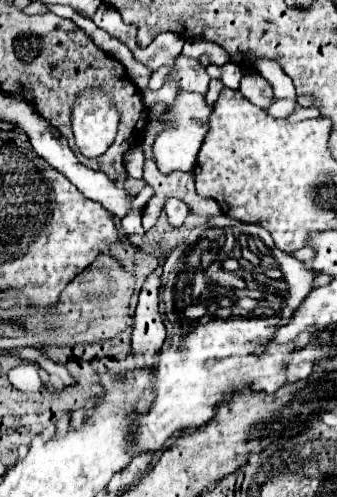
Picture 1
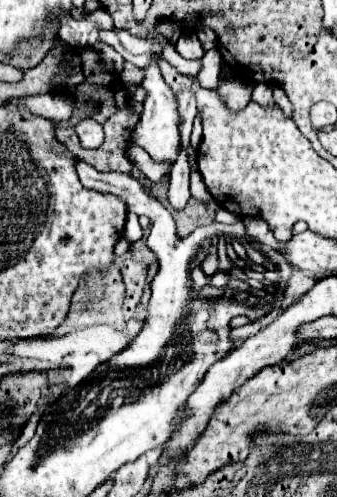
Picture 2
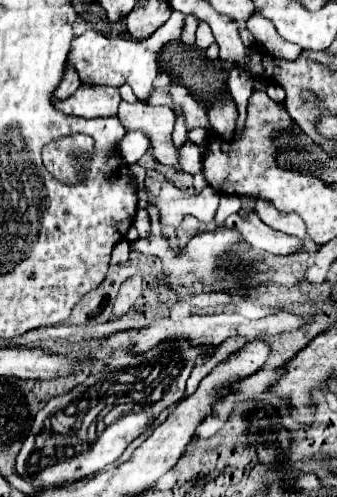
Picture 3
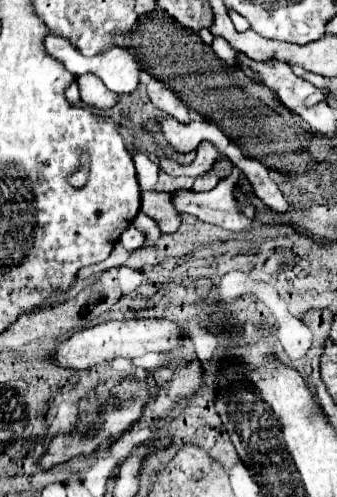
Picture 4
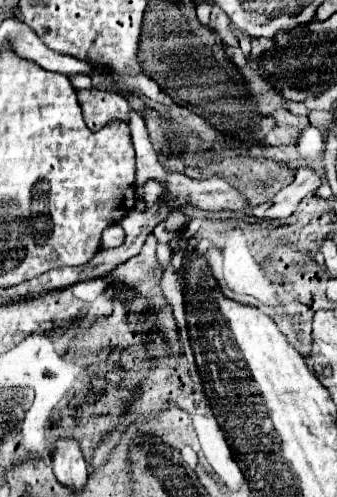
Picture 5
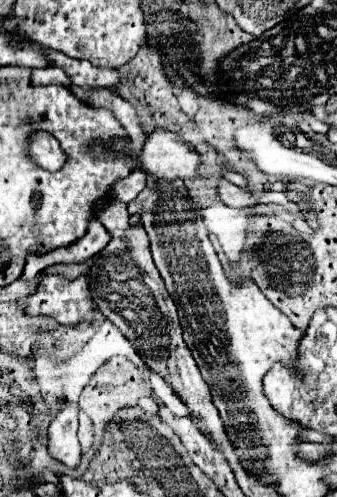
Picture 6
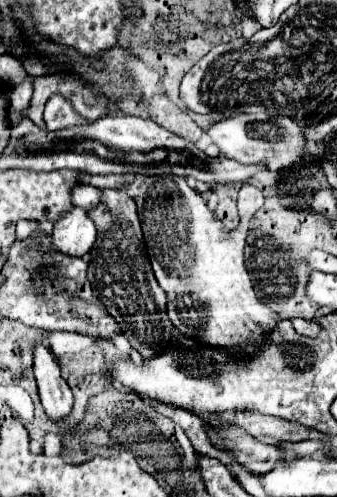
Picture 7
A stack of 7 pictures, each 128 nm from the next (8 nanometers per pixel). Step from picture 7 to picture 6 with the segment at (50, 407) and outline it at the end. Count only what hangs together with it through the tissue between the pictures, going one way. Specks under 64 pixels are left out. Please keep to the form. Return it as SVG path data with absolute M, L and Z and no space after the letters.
M62 404L62 408L54 414L48 426L48 452L52 458L62 462L68 468L80 466L80 442L76 438L78 432L78 412L76 404Z

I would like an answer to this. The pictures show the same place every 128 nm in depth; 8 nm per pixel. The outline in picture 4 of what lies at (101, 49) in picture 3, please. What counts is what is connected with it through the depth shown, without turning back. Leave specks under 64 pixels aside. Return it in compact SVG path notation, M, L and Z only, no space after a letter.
M48 36L46 40L46 50L48 54L52 54L52 58L64 62L66 70L72 72L74 76L82 76L82 74L96 74L104 84L106 88L110 88L112 92L120 94L120 92L134 92L138 88L138 82L140 82L140 64L138 64L138 58L136 54L132 54L126 46L110 46L106 52L102 54L96 54L96 56L84 56L76 46L72 46L66 38L60 38L60 36Z

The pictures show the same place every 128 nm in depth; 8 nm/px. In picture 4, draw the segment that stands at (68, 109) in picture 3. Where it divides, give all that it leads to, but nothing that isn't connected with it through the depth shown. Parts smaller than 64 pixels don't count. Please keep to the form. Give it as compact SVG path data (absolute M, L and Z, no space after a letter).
M80 76L78 86L80 86L80 102L86 106L110 110L118 102L118 94L108 90L96 76Z

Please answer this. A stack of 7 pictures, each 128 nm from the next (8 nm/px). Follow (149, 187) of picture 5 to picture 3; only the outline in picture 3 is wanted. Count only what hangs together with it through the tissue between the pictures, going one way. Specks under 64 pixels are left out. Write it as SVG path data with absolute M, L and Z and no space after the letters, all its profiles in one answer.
M254 212L248 216L248 220L242 220L240 214L232 214L232 216L228 216L226 226L236 228L250 246L264 250L268 254L288 256L288 254L298 254L298 252L306 250L304 240L272 230Z

